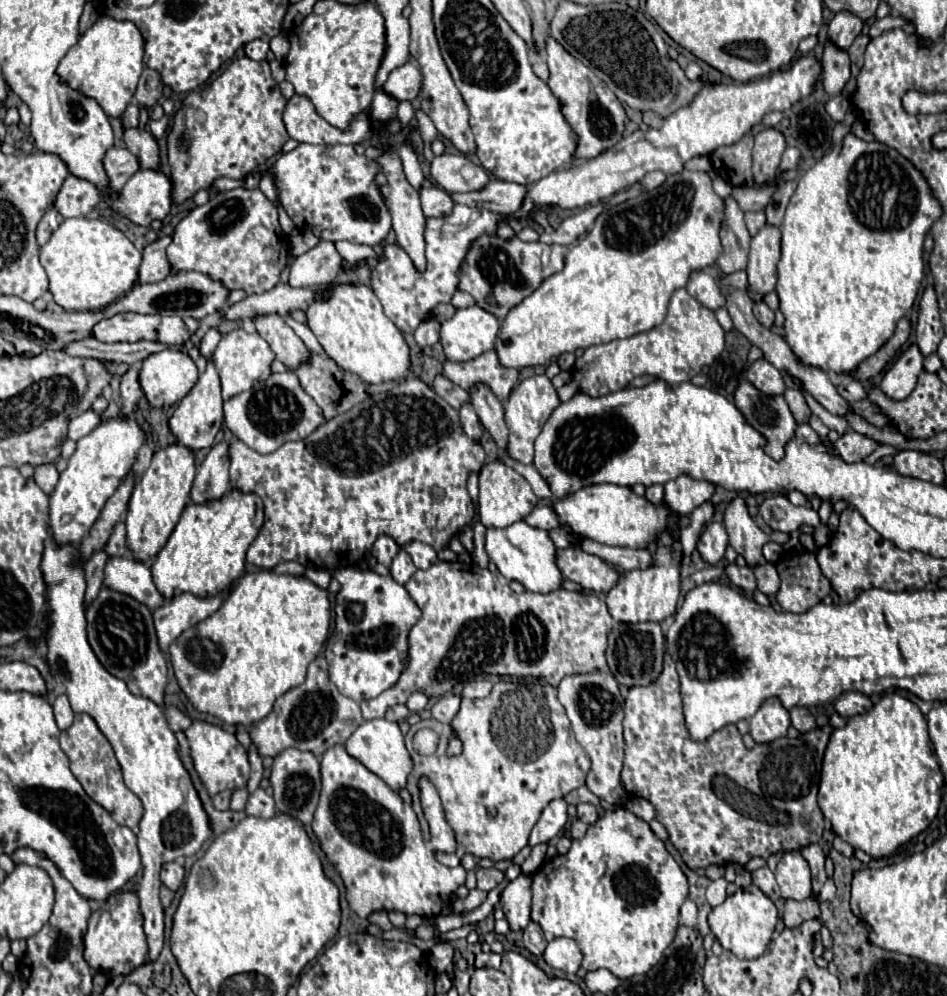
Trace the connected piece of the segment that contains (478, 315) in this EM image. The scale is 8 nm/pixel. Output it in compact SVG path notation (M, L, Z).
M475 304L471 308L457 310L451 320L441 324L439 342L447 360L473 360L493 348L497 330L499 320Z

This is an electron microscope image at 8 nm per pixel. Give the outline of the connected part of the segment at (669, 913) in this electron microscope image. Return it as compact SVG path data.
M625 808L605 812L585 838L575 840L567 856L545 862L533 876L531 920L539 922L547 940L567 936L577 942L583 952L583 968L607 968L617 978L647 974L671 944L677 930L679 908L687 898L687 878L665 850L665 844L655 838L649 824L639 820Z

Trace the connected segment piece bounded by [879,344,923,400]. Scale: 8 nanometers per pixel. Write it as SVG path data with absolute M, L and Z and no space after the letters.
M911 344L895 364L885 372L881 380L881 390L891 396L893 400L903 400L911 394L917 384L917 376L923 370L923 354L919 352L917 344Z

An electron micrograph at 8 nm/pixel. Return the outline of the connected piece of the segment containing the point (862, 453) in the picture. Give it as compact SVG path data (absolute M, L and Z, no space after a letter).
M849 430L833 444L833 456L839 456L847 460L847 464L853 464L853 462L861 462L861 458L869 456L875 448L877 448L875 440Z

